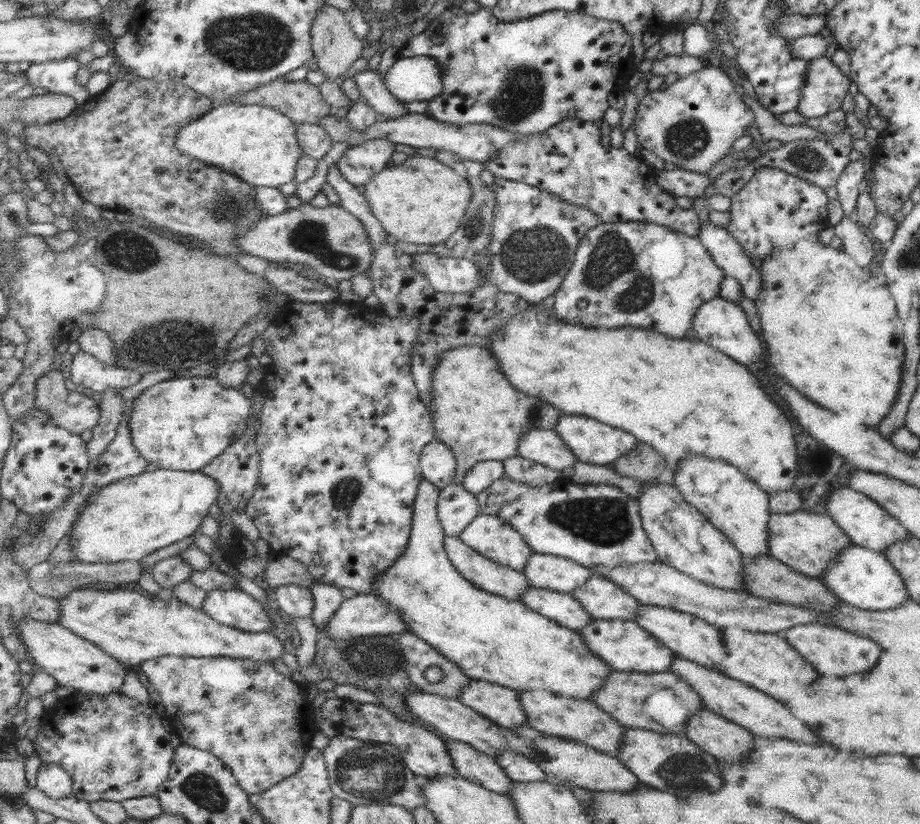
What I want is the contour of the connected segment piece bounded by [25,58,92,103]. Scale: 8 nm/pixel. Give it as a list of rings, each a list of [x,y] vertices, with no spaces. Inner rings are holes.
[[[71,58],[57,62],[33,63],[25,75],[33,88],[67,94],[75,98],[78,103],[83,103],[92,97],[92,93],[86,85],[77,82],[77,70],[79,70],[79,60]]]

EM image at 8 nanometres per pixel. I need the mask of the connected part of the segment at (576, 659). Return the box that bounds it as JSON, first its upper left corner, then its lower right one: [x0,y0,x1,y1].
[373,479,616,700]

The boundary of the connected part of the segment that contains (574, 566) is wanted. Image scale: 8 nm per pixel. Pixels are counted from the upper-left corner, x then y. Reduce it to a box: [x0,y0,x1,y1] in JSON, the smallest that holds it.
[523,553,595,593]

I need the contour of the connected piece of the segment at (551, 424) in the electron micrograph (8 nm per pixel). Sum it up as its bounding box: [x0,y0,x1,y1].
[429,345,564,485]

